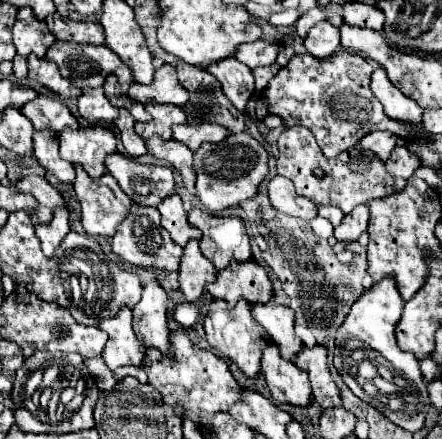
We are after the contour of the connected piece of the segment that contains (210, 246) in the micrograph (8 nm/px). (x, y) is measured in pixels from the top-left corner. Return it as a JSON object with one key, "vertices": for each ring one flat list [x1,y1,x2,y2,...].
{"vertices":[[202,209,188,211,188,223,202,231,200,251,214,267,226,269,230,261,250,261,250,241,240,217,216,217]]}

